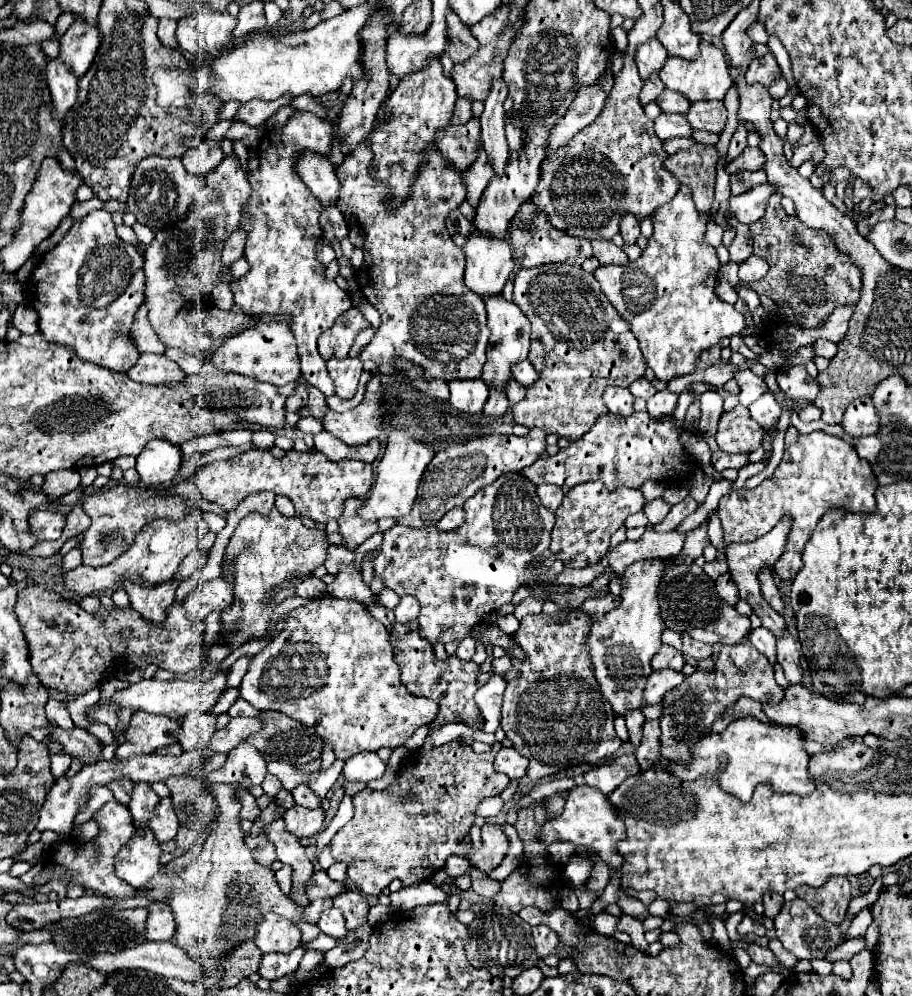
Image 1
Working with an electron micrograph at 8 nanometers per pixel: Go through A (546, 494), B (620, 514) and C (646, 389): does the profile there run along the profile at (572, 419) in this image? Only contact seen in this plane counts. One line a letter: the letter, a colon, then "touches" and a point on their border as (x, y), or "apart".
A: apart
B: apart
C: touches (633, 380)

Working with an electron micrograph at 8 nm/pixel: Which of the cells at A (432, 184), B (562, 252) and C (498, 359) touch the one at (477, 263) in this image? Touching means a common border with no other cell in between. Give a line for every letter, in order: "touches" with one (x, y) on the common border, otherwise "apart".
A: touches (463, 277)
B: touches (512, 252)
C: touches (493, 296)

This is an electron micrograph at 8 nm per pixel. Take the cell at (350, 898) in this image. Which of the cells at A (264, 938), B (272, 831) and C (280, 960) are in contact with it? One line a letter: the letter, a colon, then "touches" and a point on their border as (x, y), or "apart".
A: apart
B: apart
C: apart

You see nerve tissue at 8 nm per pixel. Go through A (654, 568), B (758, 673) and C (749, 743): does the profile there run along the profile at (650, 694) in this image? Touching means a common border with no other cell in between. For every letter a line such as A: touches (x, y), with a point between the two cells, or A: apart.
A: touches (644, 687)
B: touches (670, 689)
C: apart

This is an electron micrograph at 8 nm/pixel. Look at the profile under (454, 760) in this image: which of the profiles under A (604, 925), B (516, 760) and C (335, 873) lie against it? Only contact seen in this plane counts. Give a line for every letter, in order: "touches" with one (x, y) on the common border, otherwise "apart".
A: apart
B: touches (493, 764)
C: touches (346, 864)

